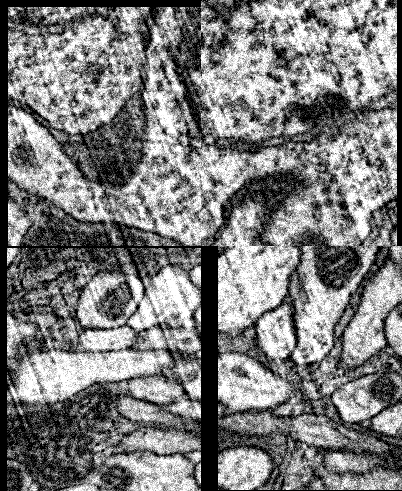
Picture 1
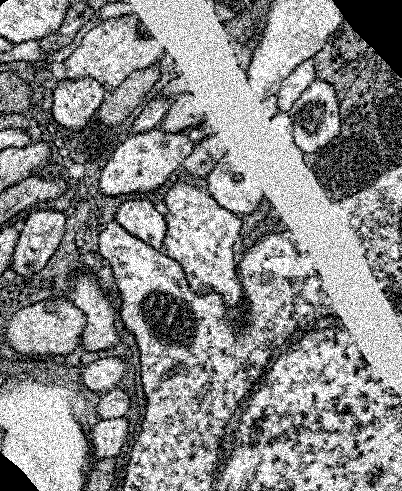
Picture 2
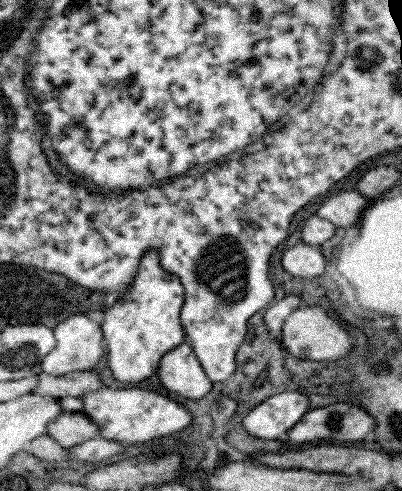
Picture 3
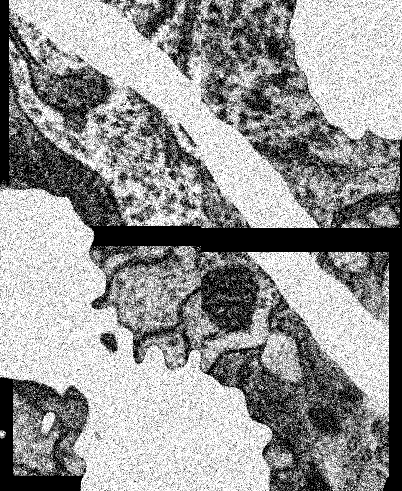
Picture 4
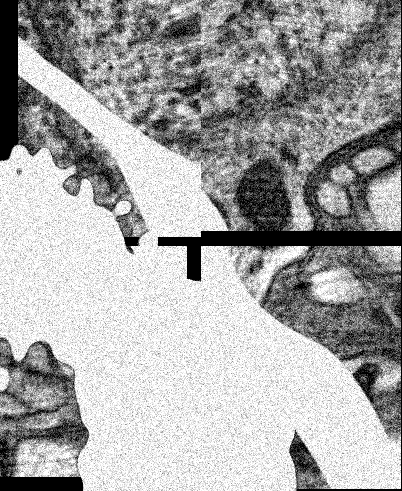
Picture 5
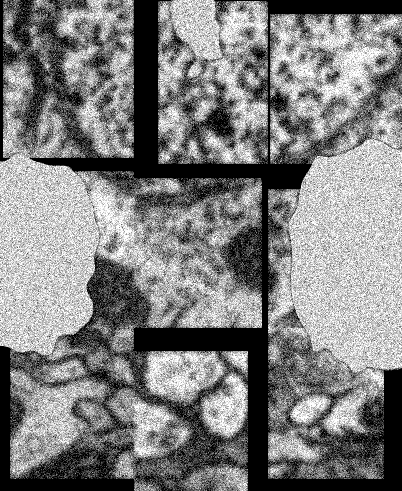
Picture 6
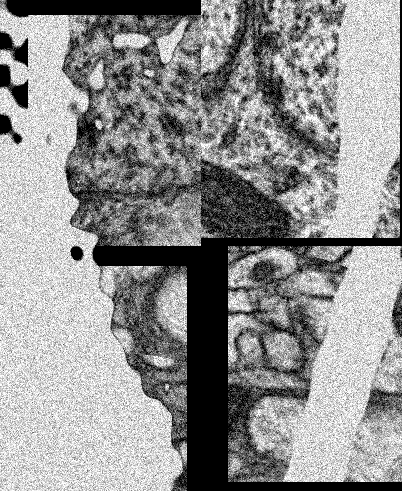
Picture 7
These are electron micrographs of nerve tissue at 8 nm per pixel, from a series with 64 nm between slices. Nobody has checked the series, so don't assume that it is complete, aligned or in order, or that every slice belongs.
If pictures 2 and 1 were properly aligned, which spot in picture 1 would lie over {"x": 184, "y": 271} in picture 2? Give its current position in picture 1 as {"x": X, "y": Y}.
{"x": 285, "y": 277}

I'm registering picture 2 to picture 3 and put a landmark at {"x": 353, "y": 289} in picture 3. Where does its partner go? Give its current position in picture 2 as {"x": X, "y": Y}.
{"x": 52, "y": 379}

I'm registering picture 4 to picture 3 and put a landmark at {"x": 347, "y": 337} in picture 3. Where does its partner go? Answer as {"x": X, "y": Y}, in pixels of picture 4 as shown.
{"x": 314, "y": 380}

